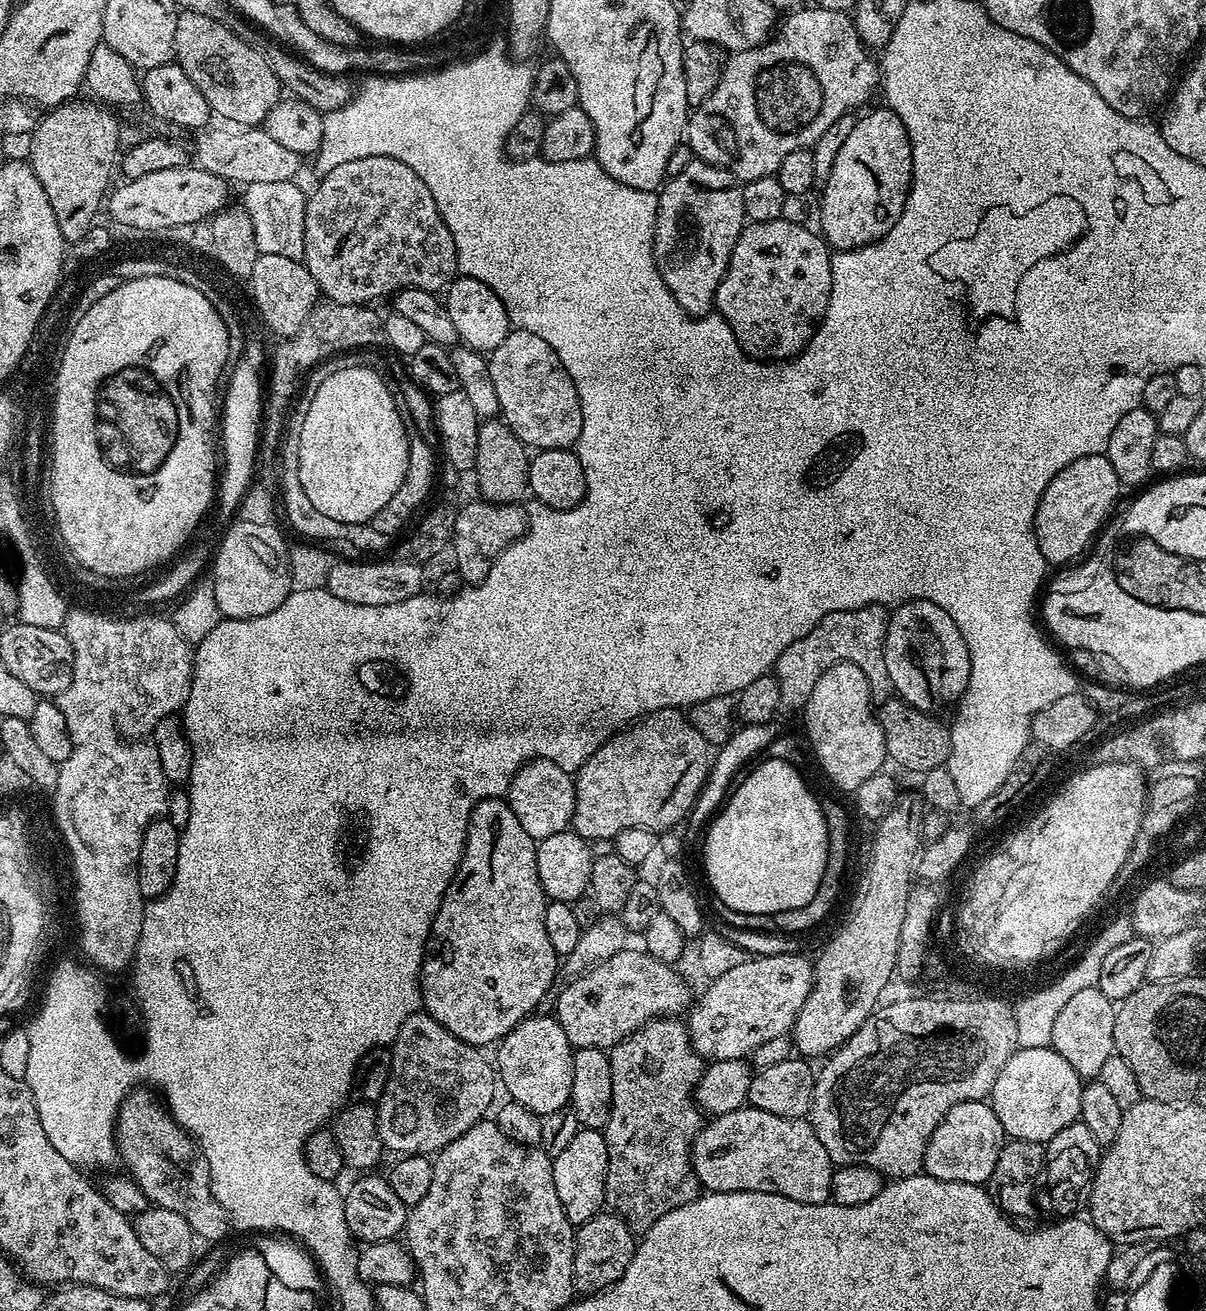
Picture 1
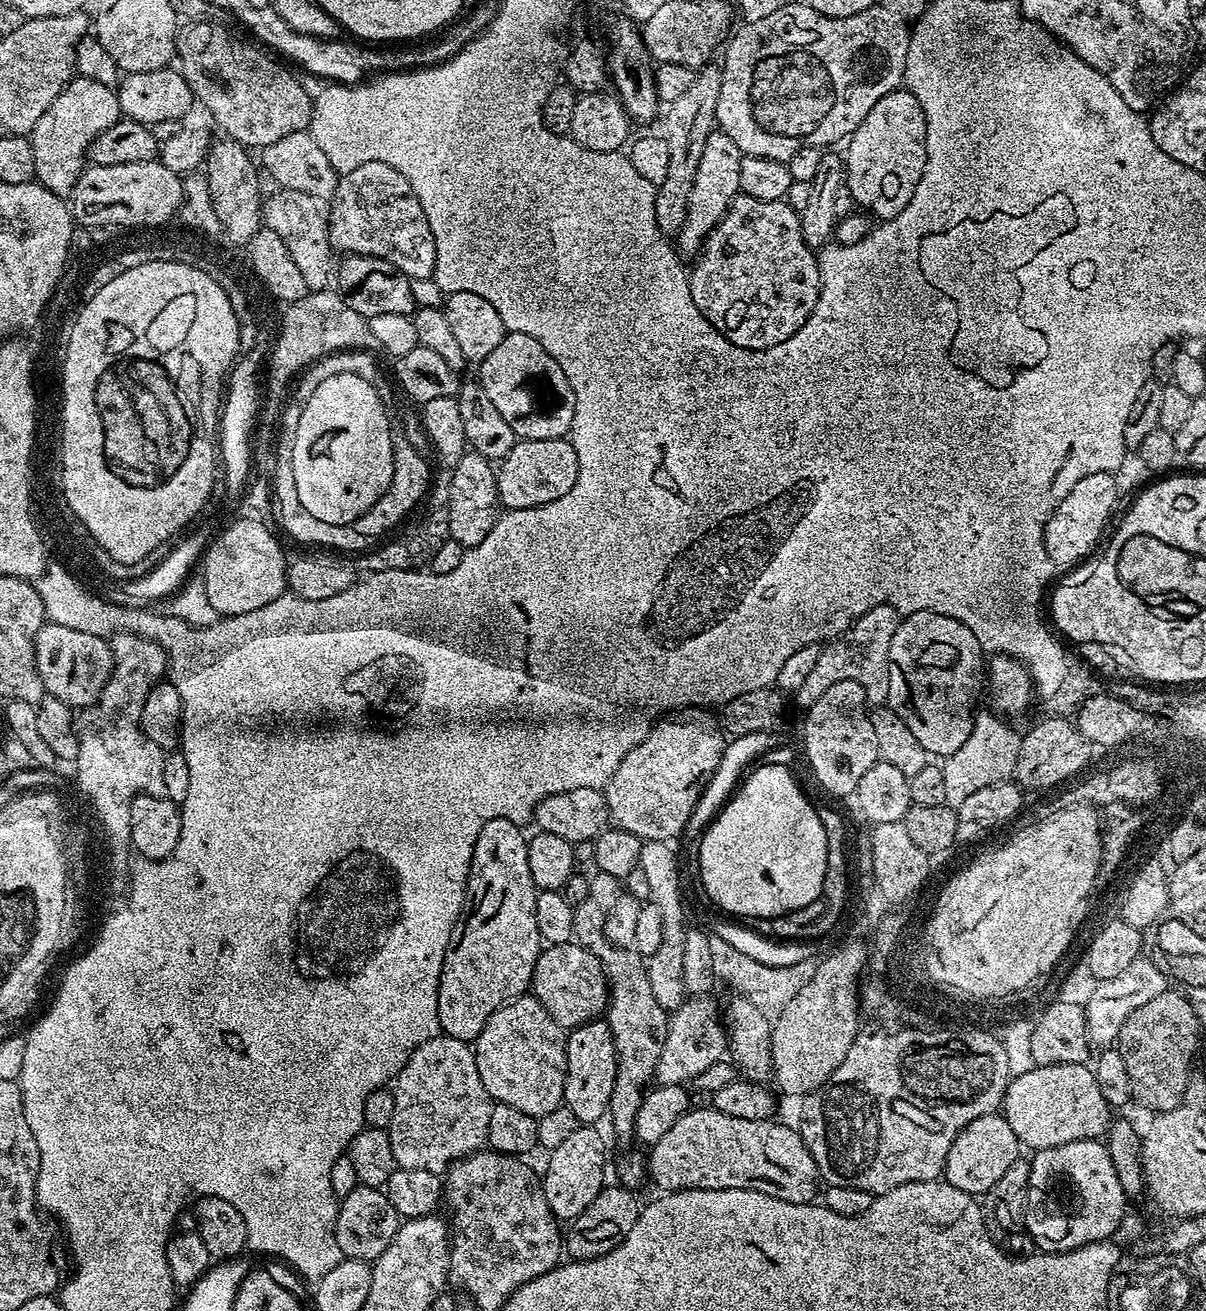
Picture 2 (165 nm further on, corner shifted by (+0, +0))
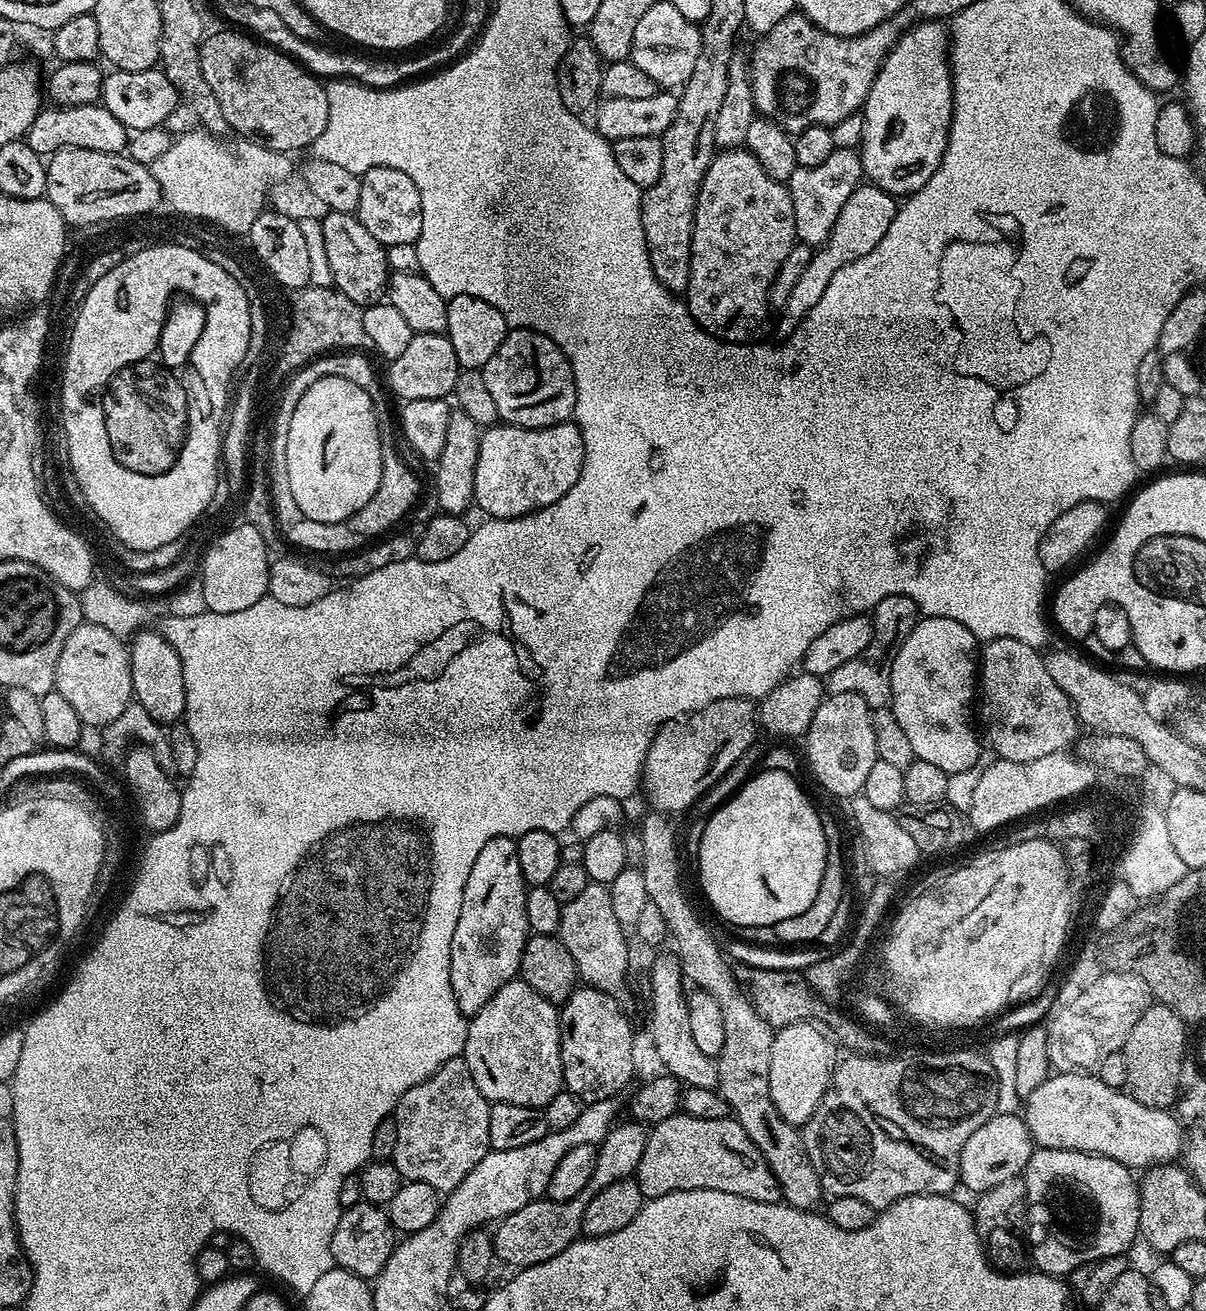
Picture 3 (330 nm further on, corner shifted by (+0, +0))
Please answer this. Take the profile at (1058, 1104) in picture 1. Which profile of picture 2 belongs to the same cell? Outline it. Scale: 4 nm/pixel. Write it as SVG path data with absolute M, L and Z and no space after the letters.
M1083 1064L1037 1066L1026 1074L1012 1076L1004 1092L1002 1114L1010 1122L1025 1149L1062 1146L1075 1140L1095 1140L1107 1133L1110 1106L1098 1090L1091 1067Z

